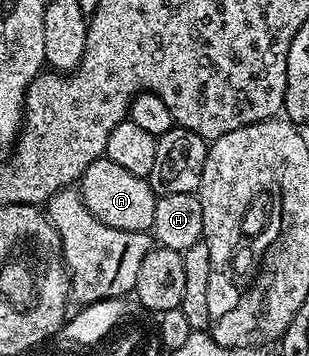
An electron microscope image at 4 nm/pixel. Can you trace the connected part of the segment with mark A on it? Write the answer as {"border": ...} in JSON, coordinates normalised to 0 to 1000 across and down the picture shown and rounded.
{"border":[[[327,441],[275,472],[262,489],[256,539],[282,593],[294,593],[307,615],[346,626],[346,638],[453,654],[492,646],[511,545],[498,542],[472,500],[424,492],[424,480],[385,469],[385,458],[359,458],[353,441]]]}

